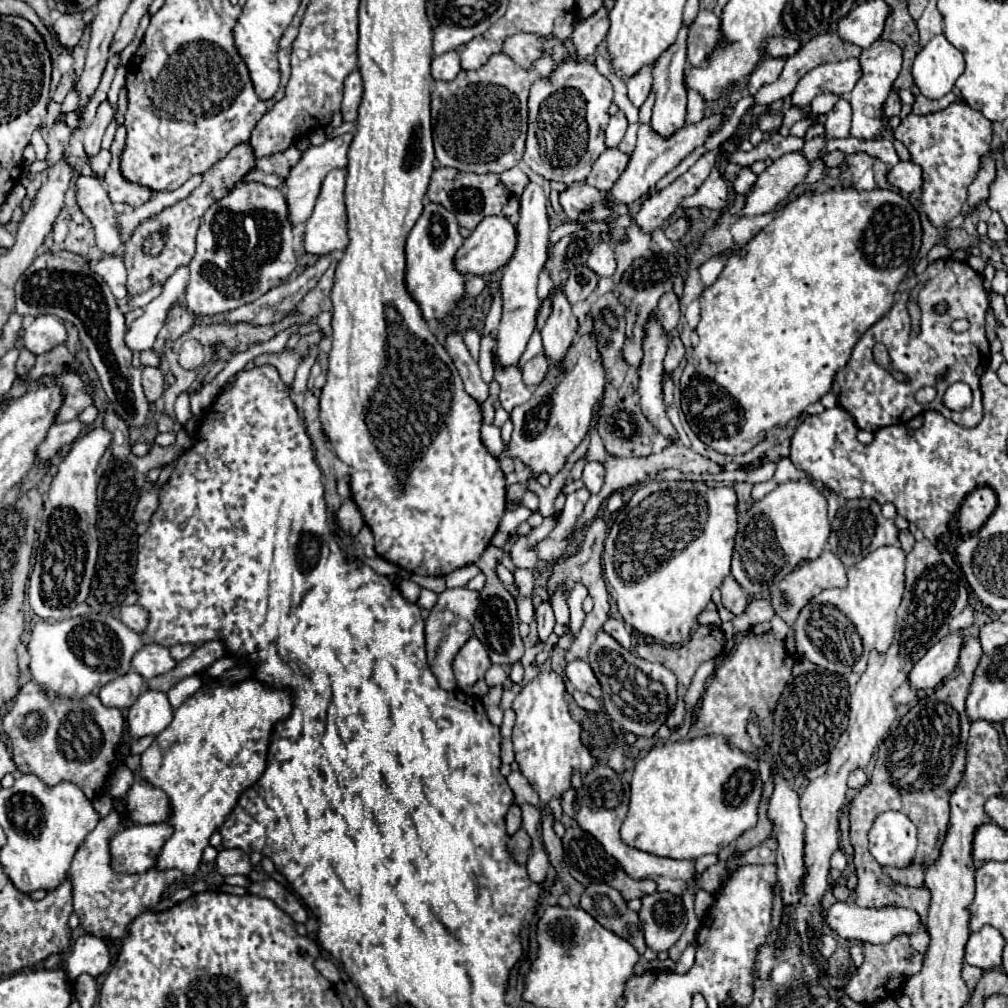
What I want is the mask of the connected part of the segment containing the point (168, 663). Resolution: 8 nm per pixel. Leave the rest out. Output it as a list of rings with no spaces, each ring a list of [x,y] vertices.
[[[148,643],[144,649],[140,649],[134,659],[132,665],[134,669],[144,677],[144,679],[154,679],[158,675],[166,675],[168,671],[172,671],[172,667],[176,667],[176,659],[170,655],[168,647],[158,645],[158,643]]]

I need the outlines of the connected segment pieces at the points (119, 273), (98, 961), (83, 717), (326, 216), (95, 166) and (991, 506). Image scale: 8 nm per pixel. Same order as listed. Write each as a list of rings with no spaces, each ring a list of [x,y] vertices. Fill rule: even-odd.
[[[104,257],[102,261],[90,261],[90,267],[108,283],[112,293],[118,299],[124,299],[128,295],[126,291],[126,269],[120,257]]]
[[[82,935],[74,943],[74,953],[66,963],[66,971],[74,979],[82,973],[98,977],[106,973],[110,965],[112,965],[112,951],[108,941],[94,935]]]
[[[28,681],[20,689],[2,723],[12,743],[12,759],[20,773],[32,773],[50,787],[62,781],[70,781],[78,785],[90,801],[104,793],[106,779],[116,761],[116,747],[126,731],[126,719],[122,711],[104,707],[98,695],[88,695],[80,701],[50,697],[34,681]],[[28,713],[36,713],[40,717],[40,723],[36,723],[36,735],[30,733],[24,725]]]
[[[334,169],[326,175],[322,183],[322,191],[316,199],[314,211],[310,219],[306,221],[306,233],[304,233],[304,247],[312,255],[330,255],[334,251],[344,251],[348,245],[348,233],[346,233],[346,209],[344,209],[344,181],[346,171]]]
[[[102,149],[96,157],[92,157],[90,159],[90,165],[92,165],[92,171],[96,173],[96,175],[104,175],[106,173],[106,169],[108,169],[108,165],[110,165],[110,151],[106,151],[106,149]]]
[[[980,487],[972,491],[960,505],[954,529],[960,531],[960,535],[970,535],[982,527],[982,523],[992,515],[994,509],[996,509],[994,491],[990,487]]]

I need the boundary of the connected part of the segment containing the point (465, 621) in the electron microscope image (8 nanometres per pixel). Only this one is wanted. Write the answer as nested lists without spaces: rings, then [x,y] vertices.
[[[464,587],[460,589],[446,589],[438,595],[438,603],[432,607],[430,617],[426,619],[426,653],[428,653],[428,665],[430,671],[436,675],[438,685],[444,691],[454,691],[456,677],[452,671],[452,661],[460,647],[468,641],[472,635],[472,623],[476,619],[476,607],[478,607],[478,593],[468,591]]]

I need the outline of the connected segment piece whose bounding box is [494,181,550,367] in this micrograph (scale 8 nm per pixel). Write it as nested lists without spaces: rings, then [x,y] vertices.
[[[530,181],[530,185],[522,193],[520,201],[520,219],[518,219],[518,247],[514,251],[514,257],[504,267],[502,273],[502,297],[504,297],[504,313],[496,337],[496,353],[494,363],[500,367],[512,367],[520,361],[532,333],[536,327],[536,315],[540,307],[540,297],[536,293],[538,287],[538,275],[544,269],[544,263],[548,259],[548,235],[550,235],[550,223],[546,213],[548,199],[544,197],[542,187],[536,181]]]

